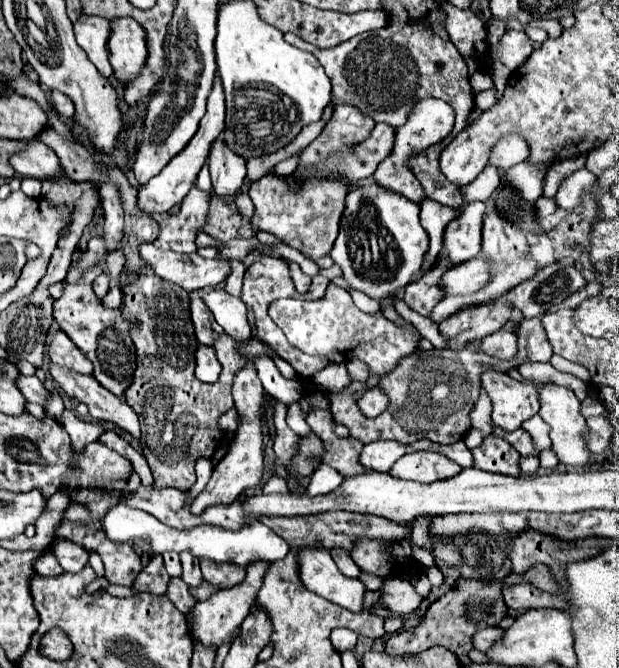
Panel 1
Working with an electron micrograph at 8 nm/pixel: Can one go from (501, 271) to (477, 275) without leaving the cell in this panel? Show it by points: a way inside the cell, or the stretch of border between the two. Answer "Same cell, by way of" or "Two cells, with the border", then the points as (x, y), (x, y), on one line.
Two cells, with the border (445, 296), (473, 295), (475, 292), (478, 292), (480, 291), (480, 289), (483, 289), (490, 282), (491, 266), (488, 265), (487, 259), (479, 257)

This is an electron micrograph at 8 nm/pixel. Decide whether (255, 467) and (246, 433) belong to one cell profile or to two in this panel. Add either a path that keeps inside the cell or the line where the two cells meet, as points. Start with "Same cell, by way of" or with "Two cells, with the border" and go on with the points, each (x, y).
Same cell, by way of (252, 449)

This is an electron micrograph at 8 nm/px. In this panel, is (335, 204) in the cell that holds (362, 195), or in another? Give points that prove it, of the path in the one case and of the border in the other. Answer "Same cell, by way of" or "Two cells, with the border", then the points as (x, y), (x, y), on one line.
Two cells, with the border (329, 255), (339, 235), (343, 212), (346, 210), (346, 197), (350, 191), (355, 189), (355, 184)

